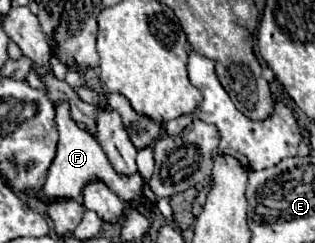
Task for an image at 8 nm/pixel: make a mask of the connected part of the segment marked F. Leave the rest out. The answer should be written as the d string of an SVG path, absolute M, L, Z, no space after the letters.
M61 101L55 105L55 111L57 111L57 129L59 129L59 145L57 145L57 155L49 167L49 173L47 173L47 181L41 189L43 195L49 195L49 197L69 197L69 199L76 199L79 204L83 203L82 189L83 185L87 181L93 181L93 179L99 179L99 181L105 181L111 191L115 191L121 199L125 201L133 201L139 197L139 187L141 187L141 177L139 175L133 175L129 179L117 175L113 171L113 167L109 165L105 153L101 151L99 143L91 137L89 131L83 131L77 127L77 123L73 121L71 117L71 107L67 101Z

